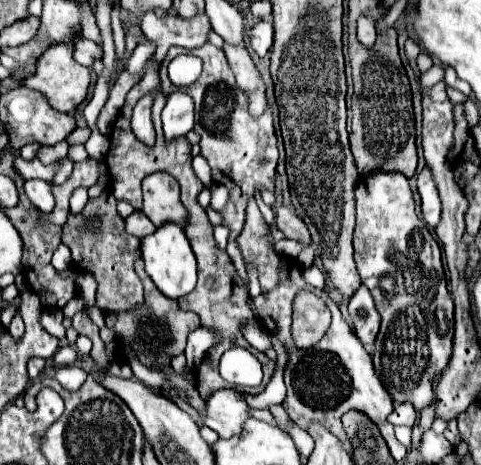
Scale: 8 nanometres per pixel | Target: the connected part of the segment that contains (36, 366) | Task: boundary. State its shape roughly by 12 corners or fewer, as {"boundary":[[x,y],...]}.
{"boundary":[[33,357],[27,363],[29,379],[37,379],[45,369],[45,359]]}

